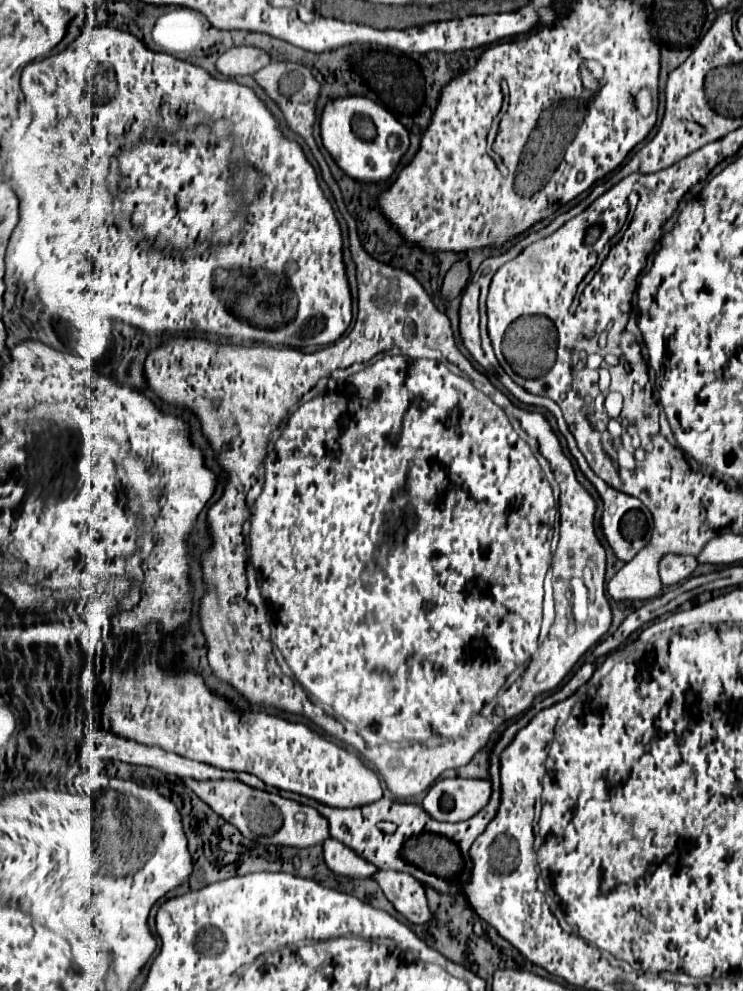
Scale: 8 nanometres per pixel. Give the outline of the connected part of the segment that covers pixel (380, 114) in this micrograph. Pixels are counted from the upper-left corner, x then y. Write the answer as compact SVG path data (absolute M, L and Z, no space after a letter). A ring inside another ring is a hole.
M346 96L346 98L338 98L338 100L328 102L324 108L324 114L322 114L320 128L322 128L322 142L324 142L326 150L332 154L334 162L352 180L362 182L362 184L386 182L394 174L402 156L410 148L408 130L394 118L394 114L388 112L384 106L376 104L374 100L364 98L364 96ZM360 114L366 114L374 120L374 124L378 128L378 136L374 142L364 142L352 132L352 118L360 116Z

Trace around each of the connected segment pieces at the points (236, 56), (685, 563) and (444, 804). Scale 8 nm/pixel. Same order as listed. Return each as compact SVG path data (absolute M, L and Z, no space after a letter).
M234 46L218 58L216 68L226 76L238 76L254 74L256 70L268 66L270 62L272 56L266 50L260 50L256 46Z
M670 554L660 560L660 578L664 586L678 584L696 570L698 560L694 556L680 556L680 554Z
M444 778L432 784L422 806L440 822L462 822L478 814L492 796L492 784L488 780L468 778Z

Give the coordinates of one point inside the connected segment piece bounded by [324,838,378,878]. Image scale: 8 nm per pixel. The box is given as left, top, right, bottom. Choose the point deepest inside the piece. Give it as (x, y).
(341, 860)

